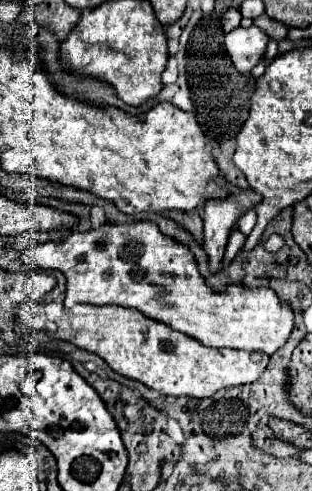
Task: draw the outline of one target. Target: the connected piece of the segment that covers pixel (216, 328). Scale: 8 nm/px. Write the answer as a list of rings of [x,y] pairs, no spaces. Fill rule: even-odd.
[[[137,221],[125,225],[105,225],[101,229],[91,231],[75,231],[63,241],[49,241],[43,245],[35,245],[21,255],[21,261],[33,269],[55,269],[67,277],[65,289],[65,307],[73,307],[75,303],[89,305],[119,305],[141,311],[145,317],[161,321],[171,329],[185,333],[207,347],[229,347],[229,349],[245,349],[245,351],[261,351],[273,355],[291,335],[293,329],[293,311],[289,305],[281,303],[281,299],[267,287],[247,289],[243,285],[229,285],[225,293],[211,291],[195,265],[191,251],[185,245],[177,245],[165,237],[159,227],[151,221]]]

